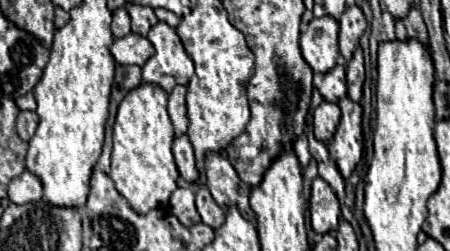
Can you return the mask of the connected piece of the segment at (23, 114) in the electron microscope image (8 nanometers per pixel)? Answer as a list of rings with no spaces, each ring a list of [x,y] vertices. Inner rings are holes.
[[[20,111],[20,115],[18,115],[18,135],[22,137],[22,141],[30,141],[36,127],[38,127],[38,115],[34,111]]]

